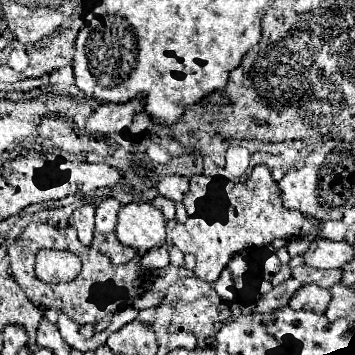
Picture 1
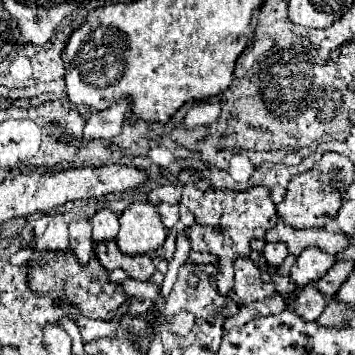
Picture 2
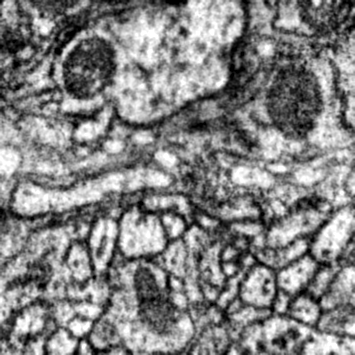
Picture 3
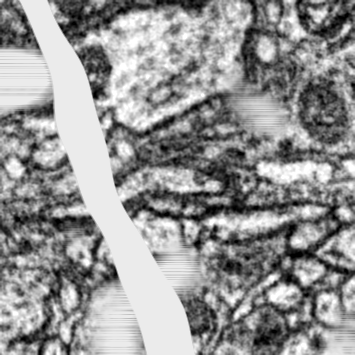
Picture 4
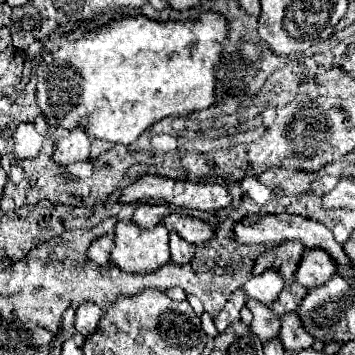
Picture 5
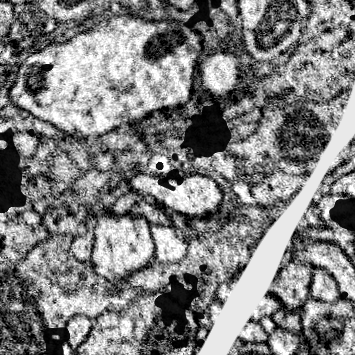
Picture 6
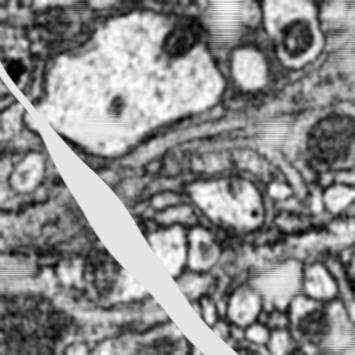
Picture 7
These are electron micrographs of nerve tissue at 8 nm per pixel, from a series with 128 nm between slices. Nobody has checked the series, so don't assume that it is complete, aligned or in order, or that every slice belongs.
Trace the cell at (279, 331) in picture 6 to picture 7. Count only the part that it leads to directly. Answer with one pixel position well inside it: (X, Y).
(281, 344)

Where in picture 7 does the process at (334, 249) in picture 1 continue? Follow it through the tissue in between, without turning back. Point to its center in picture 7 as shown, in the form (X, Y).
(245, 305)

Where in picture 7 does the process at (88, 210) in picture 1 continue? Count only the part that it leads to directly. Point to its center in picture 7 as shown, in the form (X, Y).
(75, 354)

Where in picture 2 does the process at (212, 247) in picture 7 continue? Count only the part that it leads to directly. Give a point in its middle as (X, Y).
(170, 213)

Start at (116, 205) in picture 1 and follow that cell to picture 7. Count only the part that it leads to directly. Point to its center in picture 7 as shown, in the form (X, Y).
(71, 270)

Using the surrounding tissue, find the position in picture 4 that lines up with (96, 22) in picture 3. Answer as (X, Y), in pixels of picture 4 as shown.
(105, 19)

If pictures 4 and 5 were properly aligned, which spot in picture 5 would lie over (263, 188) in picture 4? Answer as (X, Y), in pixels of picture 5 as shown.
(239, 197)

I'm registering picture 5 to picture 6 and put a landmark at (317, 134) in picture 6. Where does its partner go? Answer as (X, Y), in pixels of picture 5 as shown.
(325, 138)

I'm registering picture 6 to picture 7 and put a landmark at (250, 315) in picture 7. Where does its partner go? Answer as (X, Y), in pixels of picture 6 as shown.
(253, 327)

